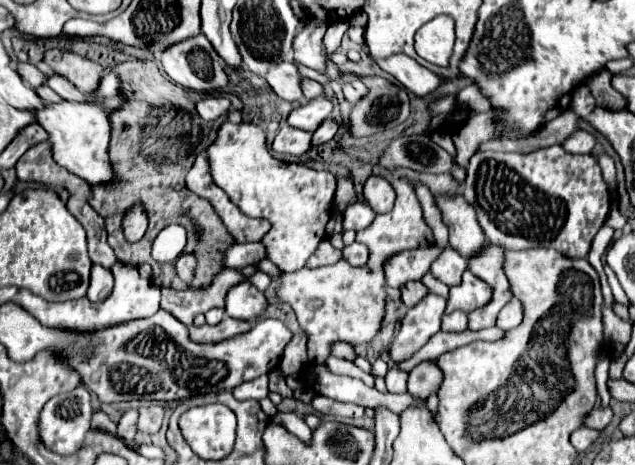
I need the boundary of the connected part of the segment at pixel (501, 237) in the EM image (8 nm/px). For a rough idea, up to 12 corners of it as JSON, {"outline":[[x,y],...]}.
{"outline":[[473,154],[489,242],[587,258],[611,210],[595,156]]}

